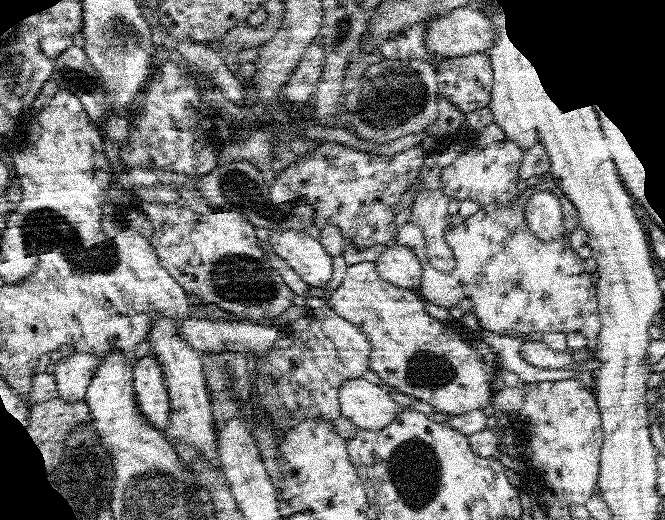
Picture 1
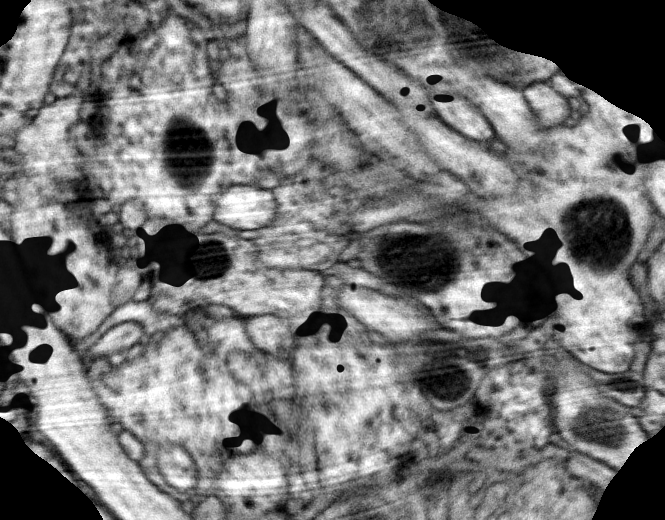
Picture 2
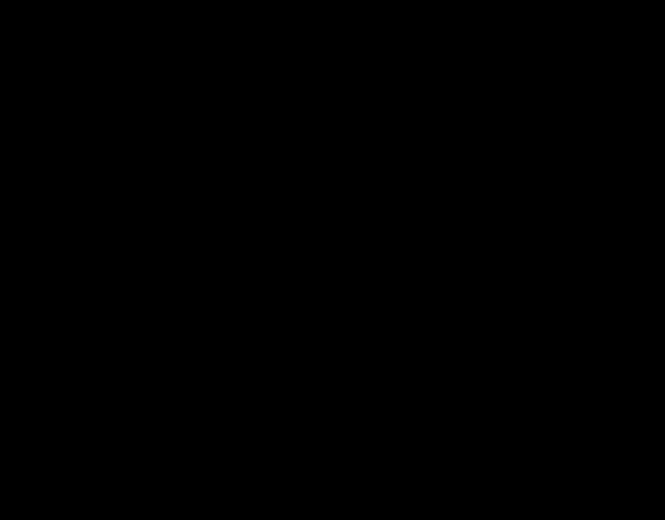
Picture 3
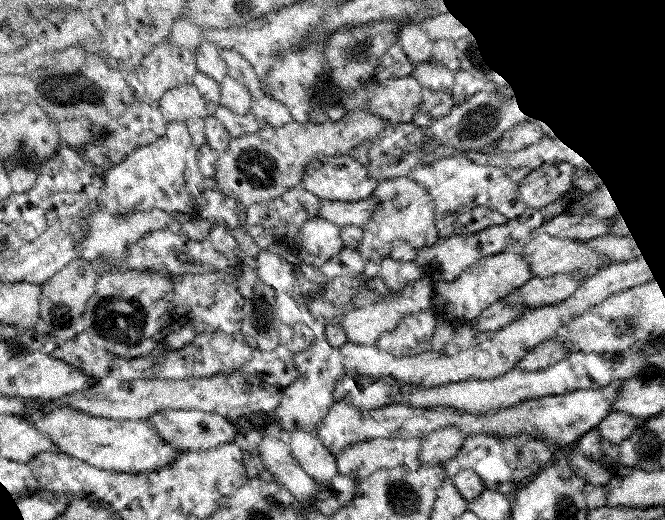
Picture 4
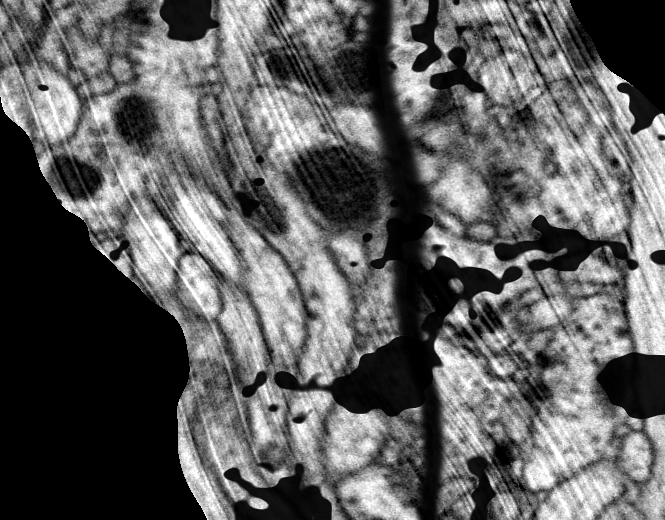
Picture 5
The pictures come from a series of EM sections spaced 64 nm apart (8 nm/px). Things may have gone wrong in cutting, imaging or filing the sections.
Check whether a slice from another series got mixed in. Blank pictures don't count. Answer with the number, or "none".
4

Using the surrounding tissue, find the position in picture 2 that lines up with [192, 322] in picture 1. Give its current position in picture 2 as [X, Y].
[460, 194]

